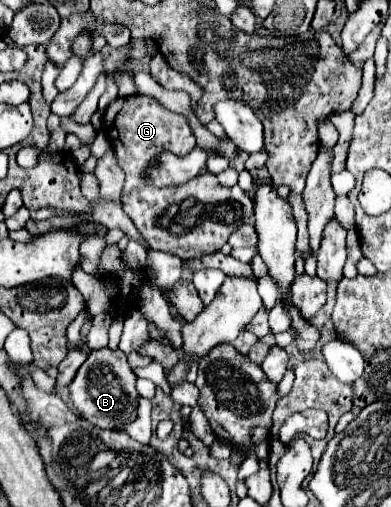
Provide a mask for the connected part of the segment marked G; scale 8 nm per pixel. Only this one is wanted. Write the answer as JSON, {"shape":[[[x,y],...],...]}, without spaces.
{"shape":[[[141,93],[117,97],[113,103],[109,103],[109,107],[103,113],[101,129],[107,135],[107,139],[110,139],[118,164],[127,175],[125,189],[121,195],[131,193],[135,187],[149,185],[147,171],[159,165],[157,155],[161,155],[163,151],[183,157],[189,153],[189,149],[195,147],[195,135],[189,127],[189,121],[183,115],[163,107],[155,97]]]}

